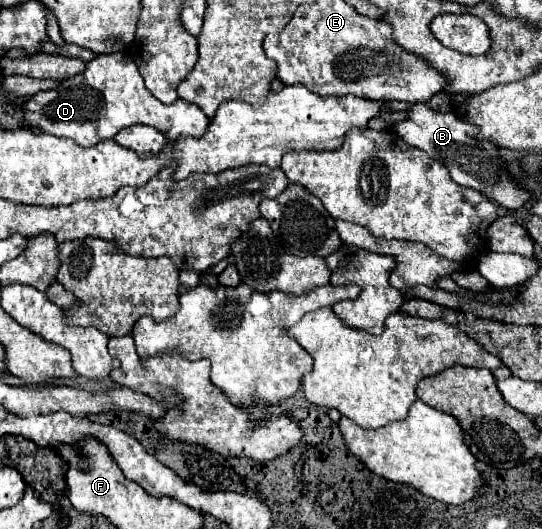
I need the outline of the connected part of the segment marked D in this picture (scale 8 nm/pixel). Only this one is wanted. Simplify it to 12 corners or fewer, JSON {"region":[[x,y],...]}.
{"region":[[122,52],[22,104],[24,126],[80,146],[132,124],[196,138],[210,120],[164,104]]}

